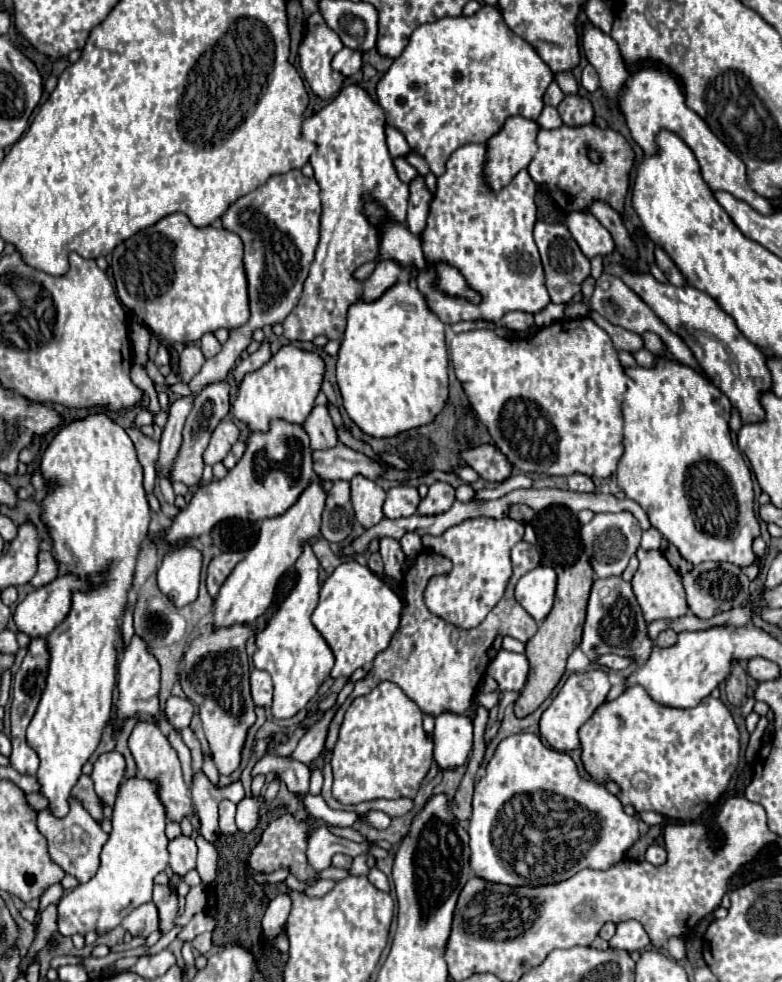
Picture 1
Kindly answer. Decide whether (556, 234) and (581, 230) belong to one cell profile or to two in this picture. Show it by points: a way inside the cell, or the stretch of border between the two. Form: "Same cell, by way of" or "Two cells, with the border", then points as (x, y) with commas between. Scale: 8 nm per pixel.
Two cells, with the border (563, 223), (571, 232), (583, 255), (590, 260)

